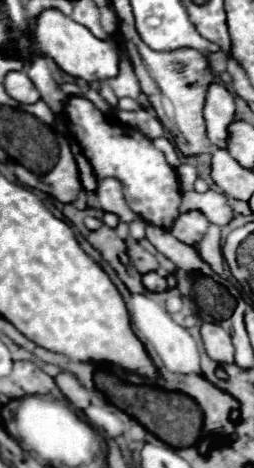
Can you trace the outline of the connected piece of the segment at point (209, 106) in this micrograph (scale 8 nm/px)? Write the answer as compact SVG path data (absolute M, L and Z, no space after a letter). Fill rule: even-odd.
M213 83L207 93L205 103L205 125L207 137L215 147L225 149L229 137L229 125L235 121L235 103L233 95L219 83Z

